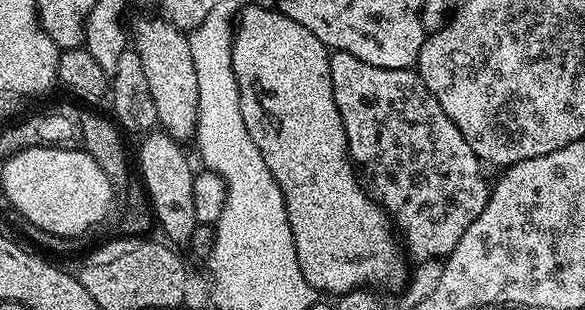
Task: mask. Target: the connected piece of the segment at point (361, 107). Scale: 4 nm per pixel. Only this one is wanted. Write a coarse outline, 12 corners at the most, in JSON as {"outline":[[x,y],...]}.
{"outline":[[331,51],[348,156],[406,254],[443,259],[491,198],[414,70]]}

